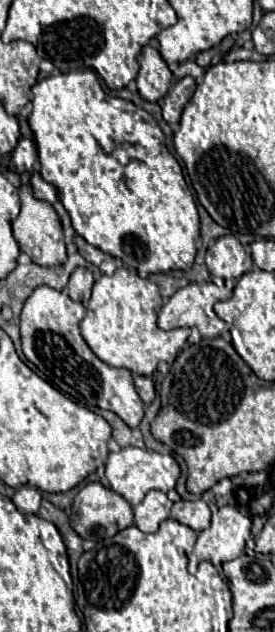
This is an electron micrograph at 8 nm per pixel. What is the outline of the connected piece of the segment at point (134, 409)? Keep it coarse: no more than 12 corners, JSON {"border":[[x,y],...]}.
{"border":[[39,286],[23,304],[23,354],[75,402],[137,428],[125,368],[79,332],[85,308]]}

